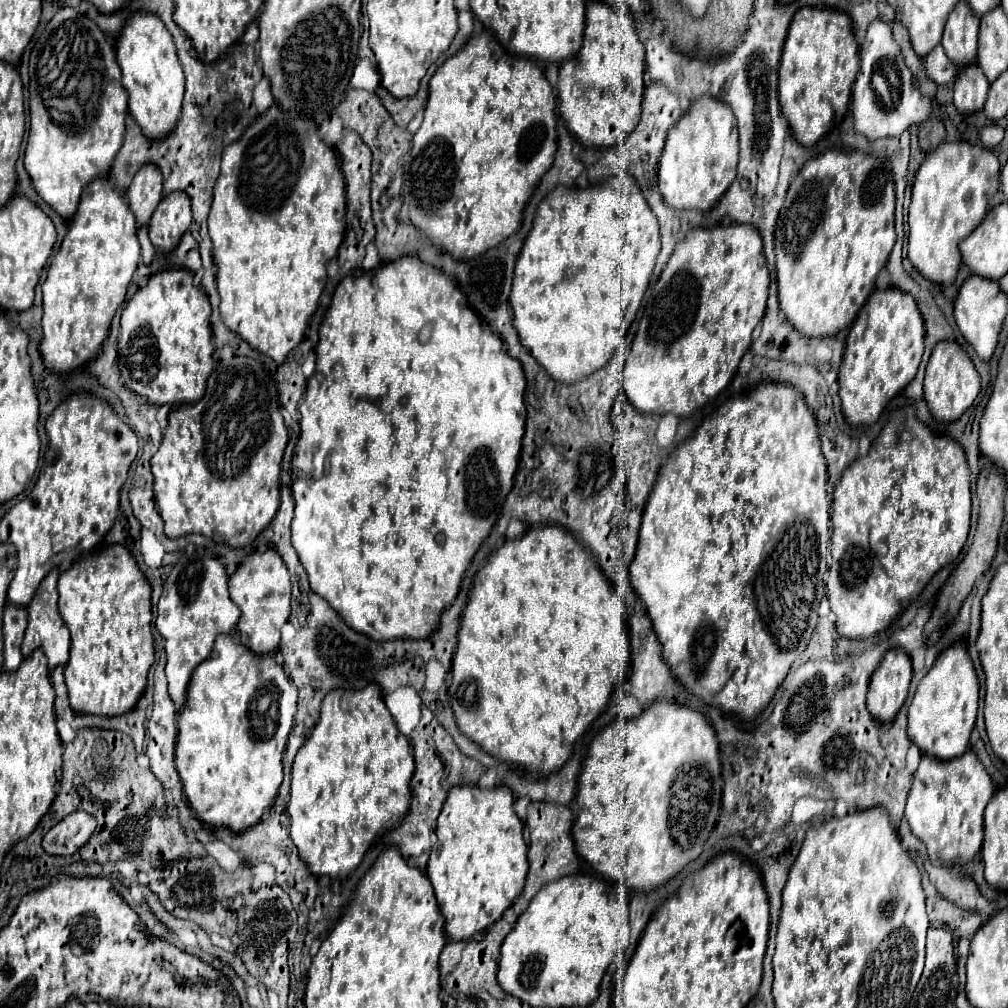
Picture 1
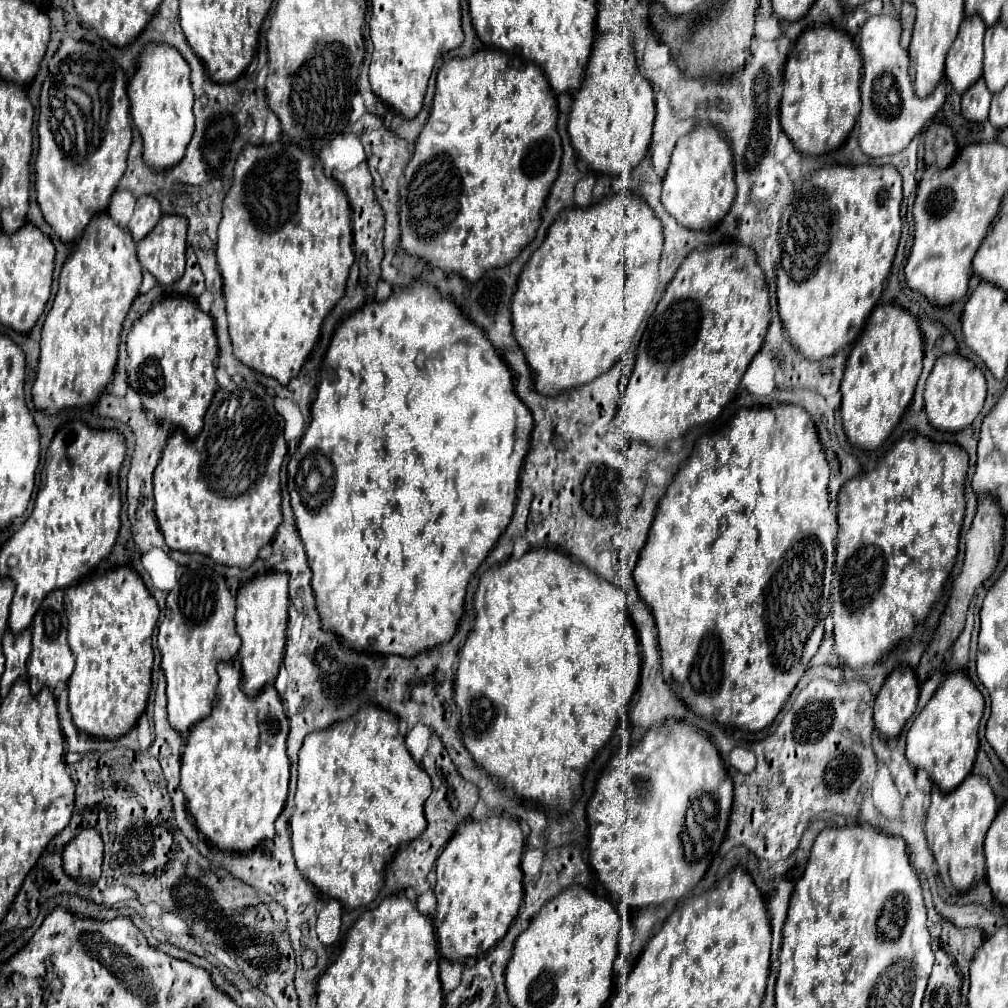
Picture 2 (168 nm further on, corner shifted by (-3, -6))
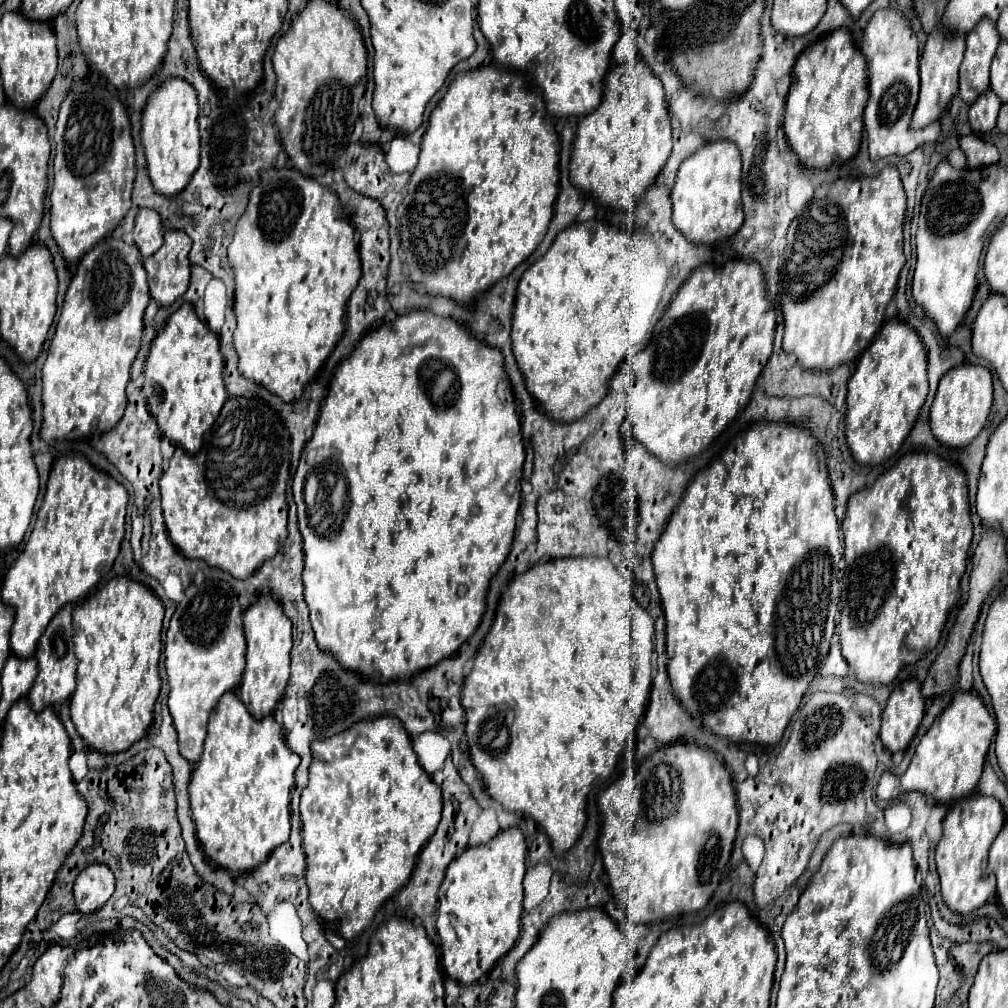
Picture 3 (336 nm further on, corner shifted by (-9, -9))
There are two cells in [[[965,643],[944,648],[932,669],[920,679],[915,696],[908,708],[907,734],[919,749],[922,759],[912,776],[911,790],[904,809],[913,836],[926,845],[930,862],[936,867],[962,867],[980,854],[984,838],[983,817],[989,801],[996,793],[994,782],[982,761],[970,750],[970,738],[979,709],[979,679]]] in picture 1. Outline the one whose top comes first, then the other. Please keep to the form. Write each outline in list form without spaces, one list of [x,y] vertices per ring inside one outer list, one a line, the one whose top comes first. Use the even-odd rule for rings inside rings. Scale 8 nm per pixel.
[[[965,643],[944,648],[932,669],[920,679],[908,708],[907,734],[922,755],[952,761],[970,750],[970,738],[979,709],[979,679]]]
[[[972,750],[952,761],[922,756],[917,772],[912,776],[905,817],[913,836],[926,845],[932,864],[936,867],[962,867],[980,854],[984,812],[997,789]]]

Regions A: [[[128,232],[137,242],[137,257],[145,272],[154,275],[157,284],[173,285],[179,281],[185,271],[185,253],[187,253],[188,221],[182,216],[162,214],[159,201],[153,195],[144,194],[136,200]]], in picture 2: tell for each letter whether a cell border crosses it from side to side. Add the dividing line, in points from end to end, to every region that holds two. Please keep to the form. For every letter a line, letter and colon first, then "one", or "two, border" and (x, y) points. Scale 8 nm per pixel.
A: two, border (163, 214), (151, 231), (136, 241)

